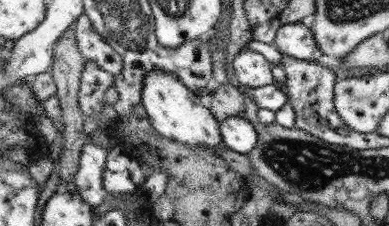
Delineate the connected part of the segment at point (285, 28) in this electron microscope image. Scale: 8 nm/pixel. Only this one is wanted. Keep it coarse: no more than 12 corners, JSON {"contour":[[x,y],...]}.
{"contour":[[309,21],[282,25],[272,45],[296,60],[318,51]]}

